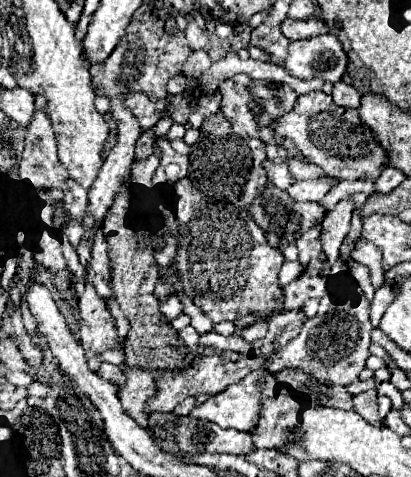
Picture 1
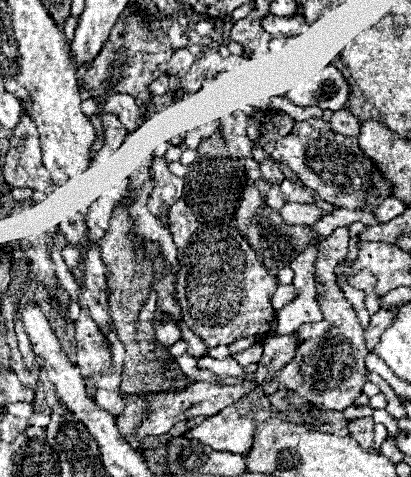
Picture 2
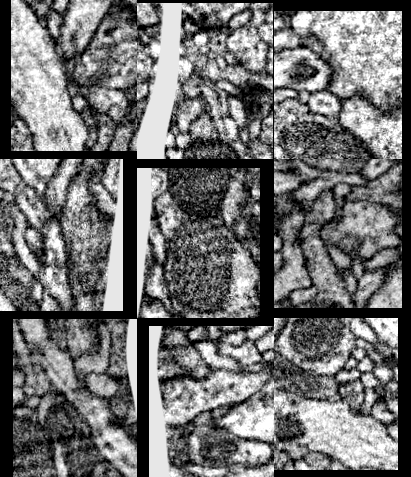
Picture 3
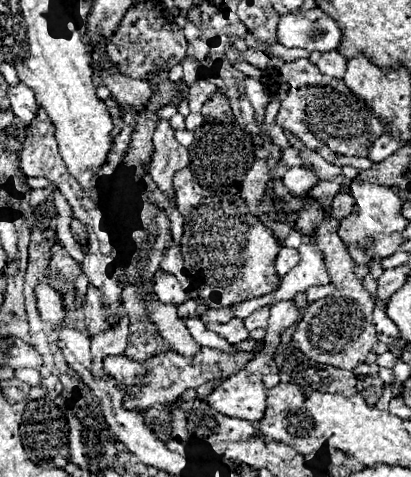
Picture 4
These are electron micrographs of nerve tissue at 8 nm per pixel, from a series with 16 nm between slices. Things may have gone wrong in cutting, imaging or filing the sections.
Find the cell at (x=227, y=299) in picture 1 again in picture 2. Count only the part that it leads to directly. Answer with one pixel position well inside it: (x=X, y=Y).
(x=223, y=293)

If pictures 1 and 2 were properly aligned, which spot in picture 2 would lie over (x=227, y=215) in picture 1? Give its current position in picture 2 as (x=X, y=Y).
(x=222, y=237)

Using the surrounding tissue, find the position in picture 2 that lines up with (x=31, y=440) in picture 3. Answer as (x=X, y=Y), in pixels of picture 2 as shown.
(x=40, y=459)

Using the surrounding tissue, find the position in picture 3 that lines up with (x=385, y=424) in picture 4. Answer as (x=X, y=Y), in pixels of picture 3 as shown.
(x=369, y=428)

